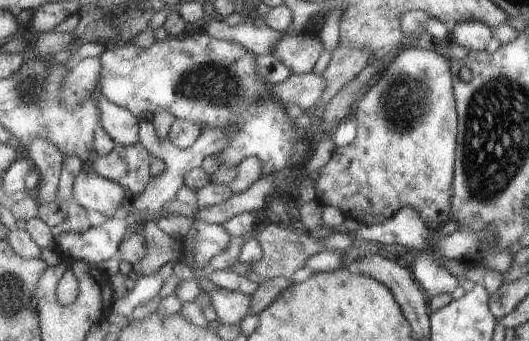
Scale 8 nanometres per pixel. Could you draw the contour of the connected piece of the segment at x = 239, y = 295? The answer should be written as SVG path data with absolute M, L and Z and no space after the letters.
M217 288L209 291L211 306L216 311L216 323L236 324L253 311L253 295L238 290Z

